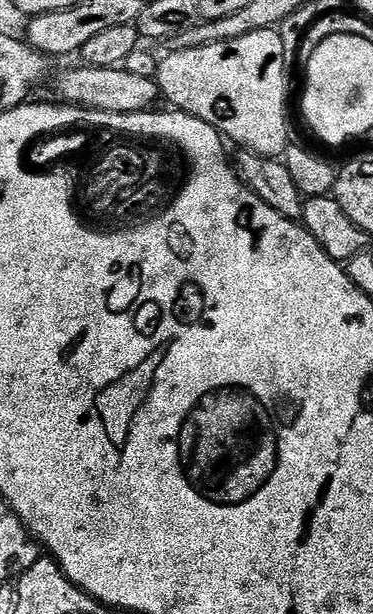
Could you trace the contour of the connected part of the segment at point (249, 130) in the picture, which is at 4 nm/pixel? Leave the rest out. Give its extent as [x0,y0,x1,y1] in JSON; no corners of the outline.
[156,29,290,159]

